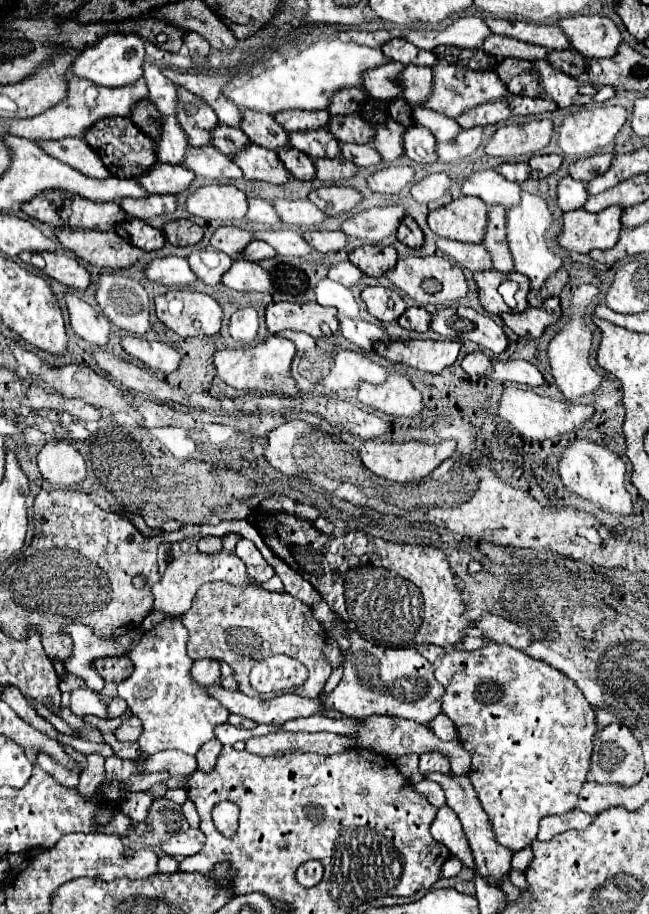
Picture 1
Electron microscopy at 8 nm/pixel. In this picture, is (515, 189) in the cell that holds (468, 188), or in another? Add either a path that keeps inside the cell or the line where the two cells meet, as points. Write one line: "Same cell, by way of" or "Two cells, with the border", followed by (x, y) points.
Same cell, by way of (491, 188)

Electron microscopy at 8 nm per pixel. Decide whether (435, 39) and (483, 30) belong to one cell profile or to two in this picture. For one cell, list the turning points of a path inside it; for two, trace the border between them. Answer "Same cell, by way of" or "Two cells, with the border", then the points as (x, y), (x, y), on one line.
Same cell, by way of (459, 30)

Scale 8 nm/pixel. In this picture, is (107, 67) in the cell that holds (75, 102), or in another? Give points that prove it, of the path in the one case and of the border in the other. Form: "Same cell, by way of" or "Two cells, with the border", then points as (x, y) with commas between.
Two cells, with the border (71, 76), (82, 78), (85, 80), (90, 80), (91, 82), (93, 82), (93, 84), (105, 88), (122, 88), (124, 85), (136, 84), (143, 77)

